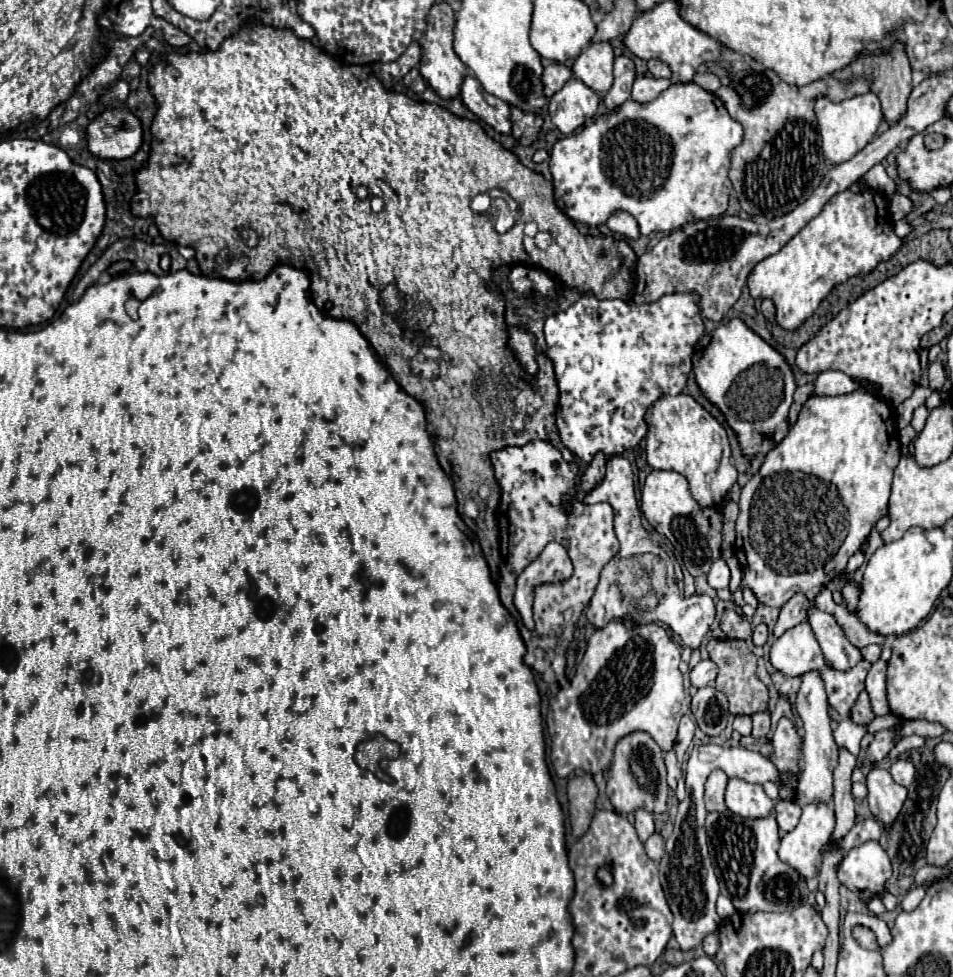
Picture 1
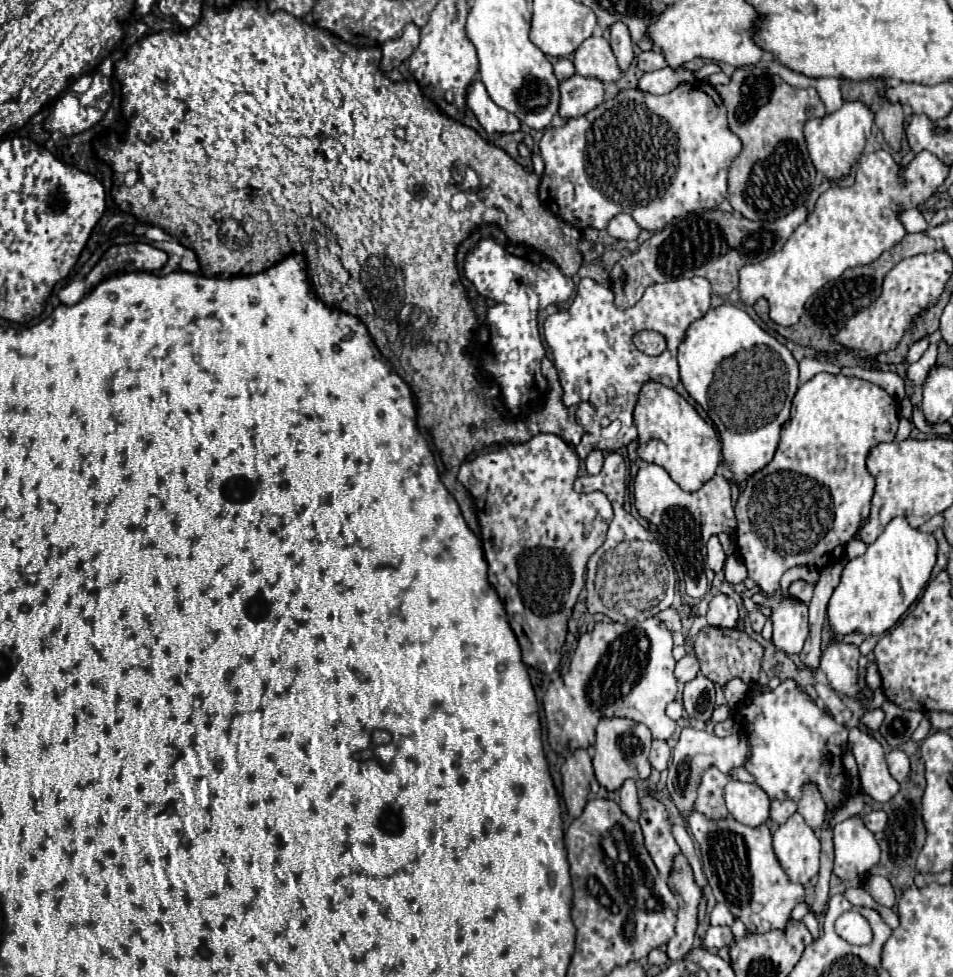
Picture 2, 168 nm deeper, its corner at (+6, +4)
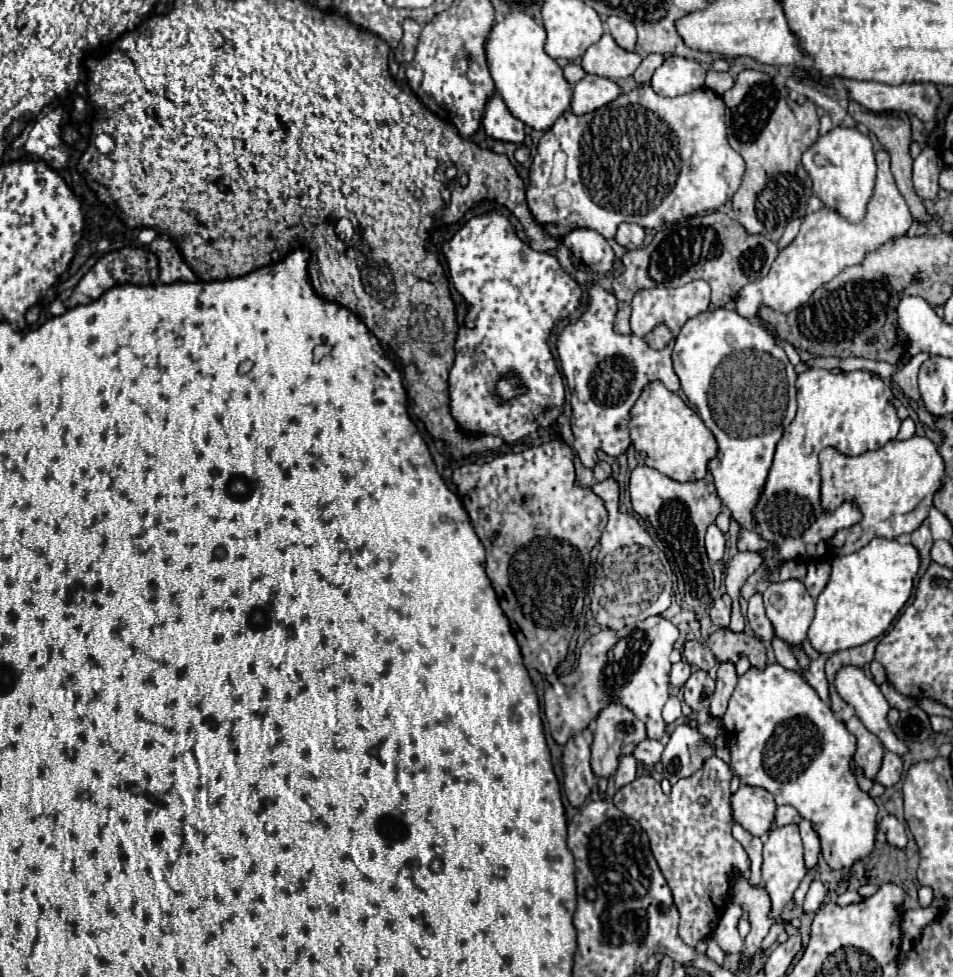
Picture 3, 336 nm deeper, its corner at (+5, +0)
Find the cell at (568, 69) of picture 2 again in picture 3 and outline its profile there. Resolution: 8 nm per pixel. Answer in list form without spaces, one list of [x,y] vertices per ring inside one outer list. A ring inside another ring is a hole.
[[[570,62],[570,64],[564,68],[564,76],[566,76],[566,80],[568,80],[570,84],[576,84],[576,82],[580,82],[580,80],[586,76],[586,72],[582,70],[582,66]]]

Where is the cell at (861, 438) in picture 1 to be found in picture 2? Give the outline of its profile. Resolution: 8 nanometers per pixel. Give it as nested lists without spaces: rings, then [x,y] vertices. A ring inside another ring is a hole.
[[[821,372],[799,386],[791,418],[781,430],[781,442],[773,460],[747,480],[735,504],[739,556],[749,570],[749,578],[757,582],[763,594],[773,596],[781,588],[779,580],[789,568],[817,568],[825,556],[831,556],[835,548],[845,546],[855,536],[859,522],[871,512],[875,494],[875,478],[865,466],[867,456],[877,444],[895,440],[897,424],[897,402],[883,388],[867,380]]]

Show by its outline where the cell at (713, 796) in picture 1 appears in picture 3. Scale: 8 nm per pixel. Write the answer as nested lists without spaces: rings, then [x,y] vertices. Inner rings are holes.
[[[710,756],[692,776],[672,784],[670,794],[664,794],[660,782],[652,776],[638,776],[614,794],[616,808],[638,820],[648,834],[652,854],[680,912],[678,934],[692,948],[716,930],[728,906],[726,900],[734,886],[734,872],[744,878],[750,876],[750,858],[730,832],[730,780],[732,772],[728,764]]]

